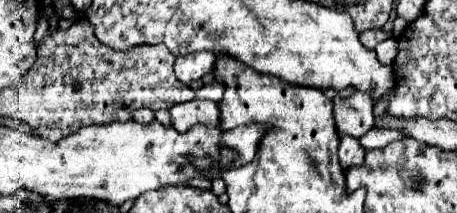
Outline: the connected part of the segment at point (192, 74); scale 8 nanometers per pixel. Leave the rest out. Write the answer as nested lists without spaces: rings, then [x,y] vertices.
[[[196,52],[196,54],[180,56],[180,58],[176,58],[176,64],[174,64],[176,78],[182,84],[190,84],[190,82],[202,78],[204,74],[212,72],[216,66],[216,60],[218,60],[218,56],[212,52]]]

